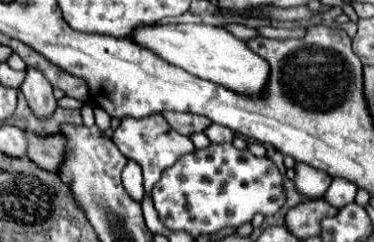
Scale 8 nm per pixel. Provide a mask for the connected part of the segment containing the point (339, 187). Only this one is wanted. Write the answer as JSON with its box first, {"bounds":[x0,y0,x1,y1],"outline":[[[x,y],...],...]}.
{"bounds":[323,182,357,210],"outline":[[[333,182],[329,186],[329,192],[323,198],[325,198],[325,202],[329,202],[333,208],[339,210],[339,208],[351,204],[355,200],[355,194],[357,194],[355,184],[349,184],[349,182]]]}

